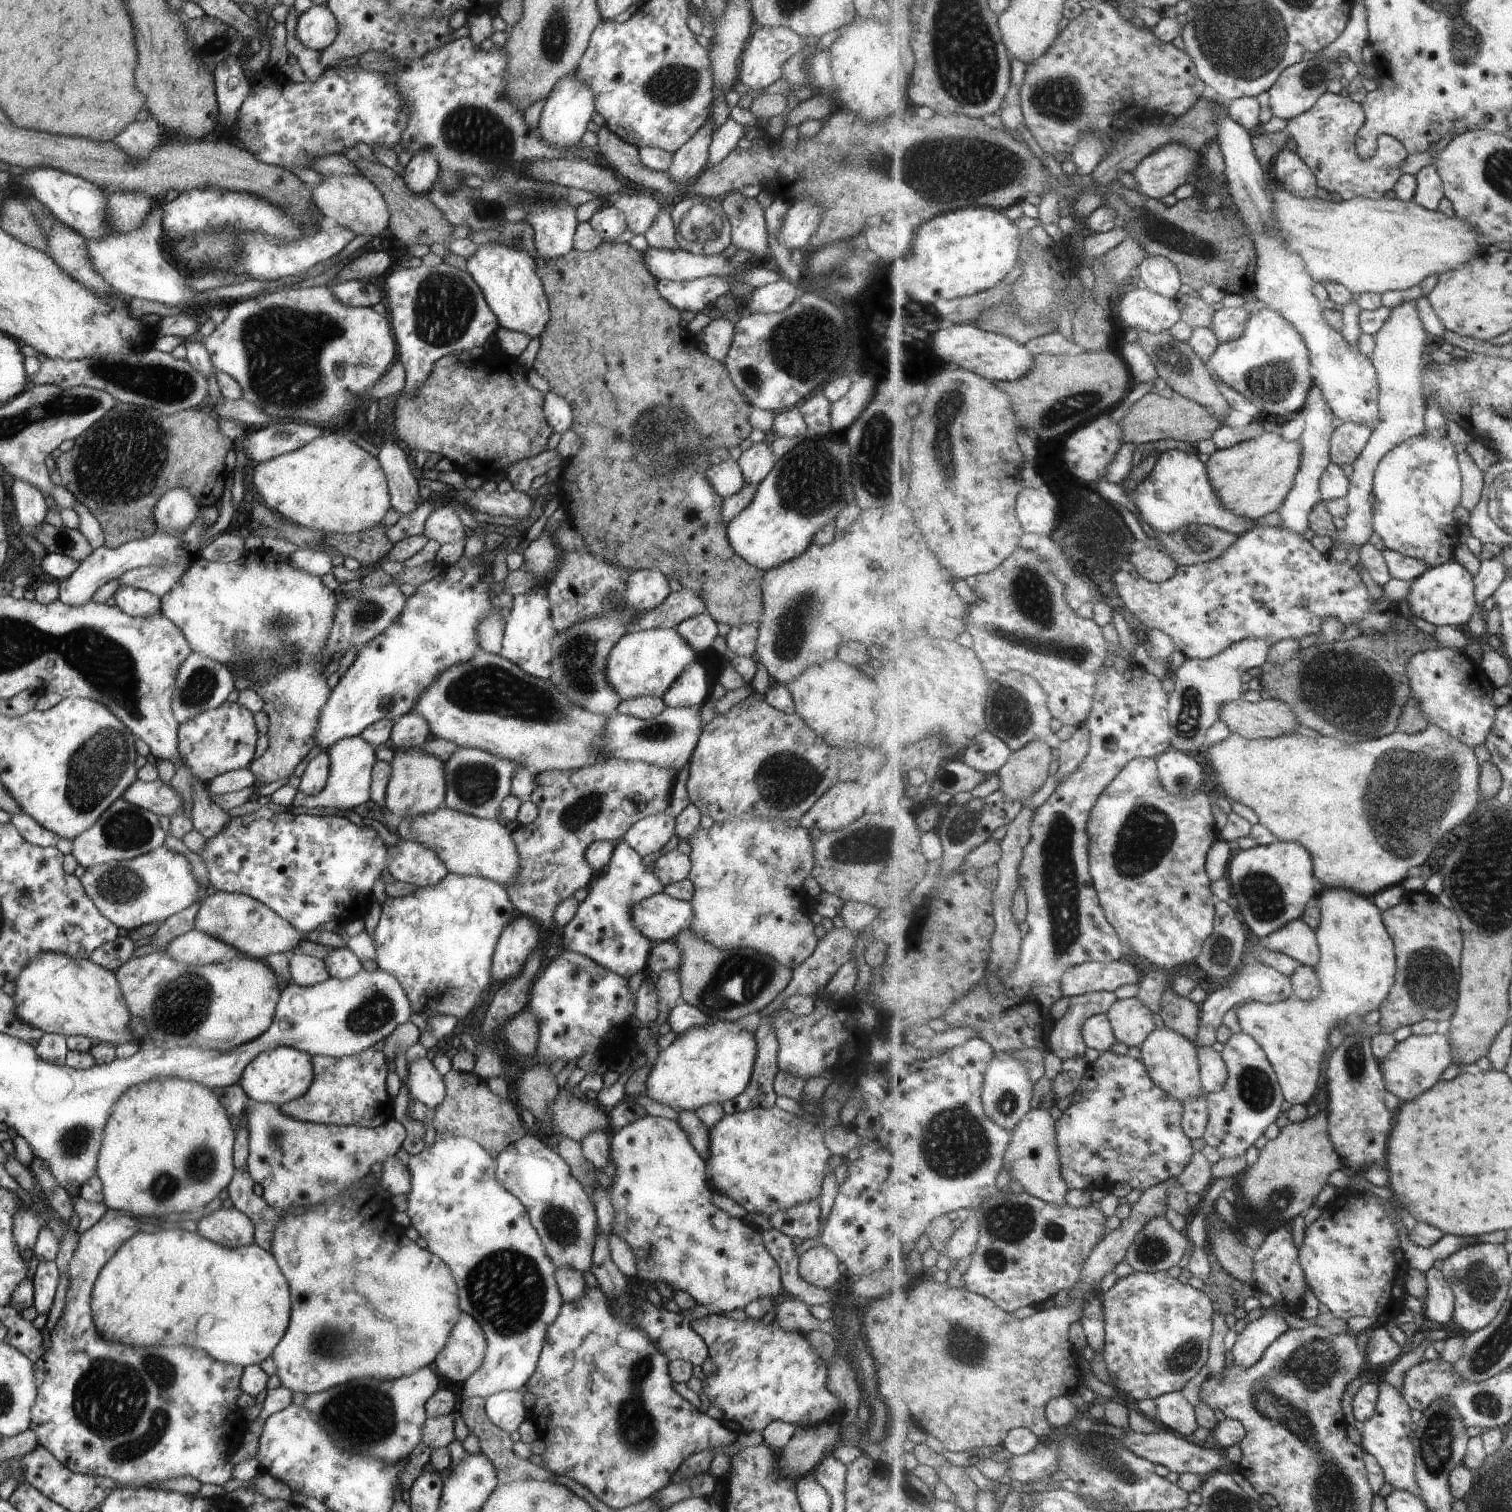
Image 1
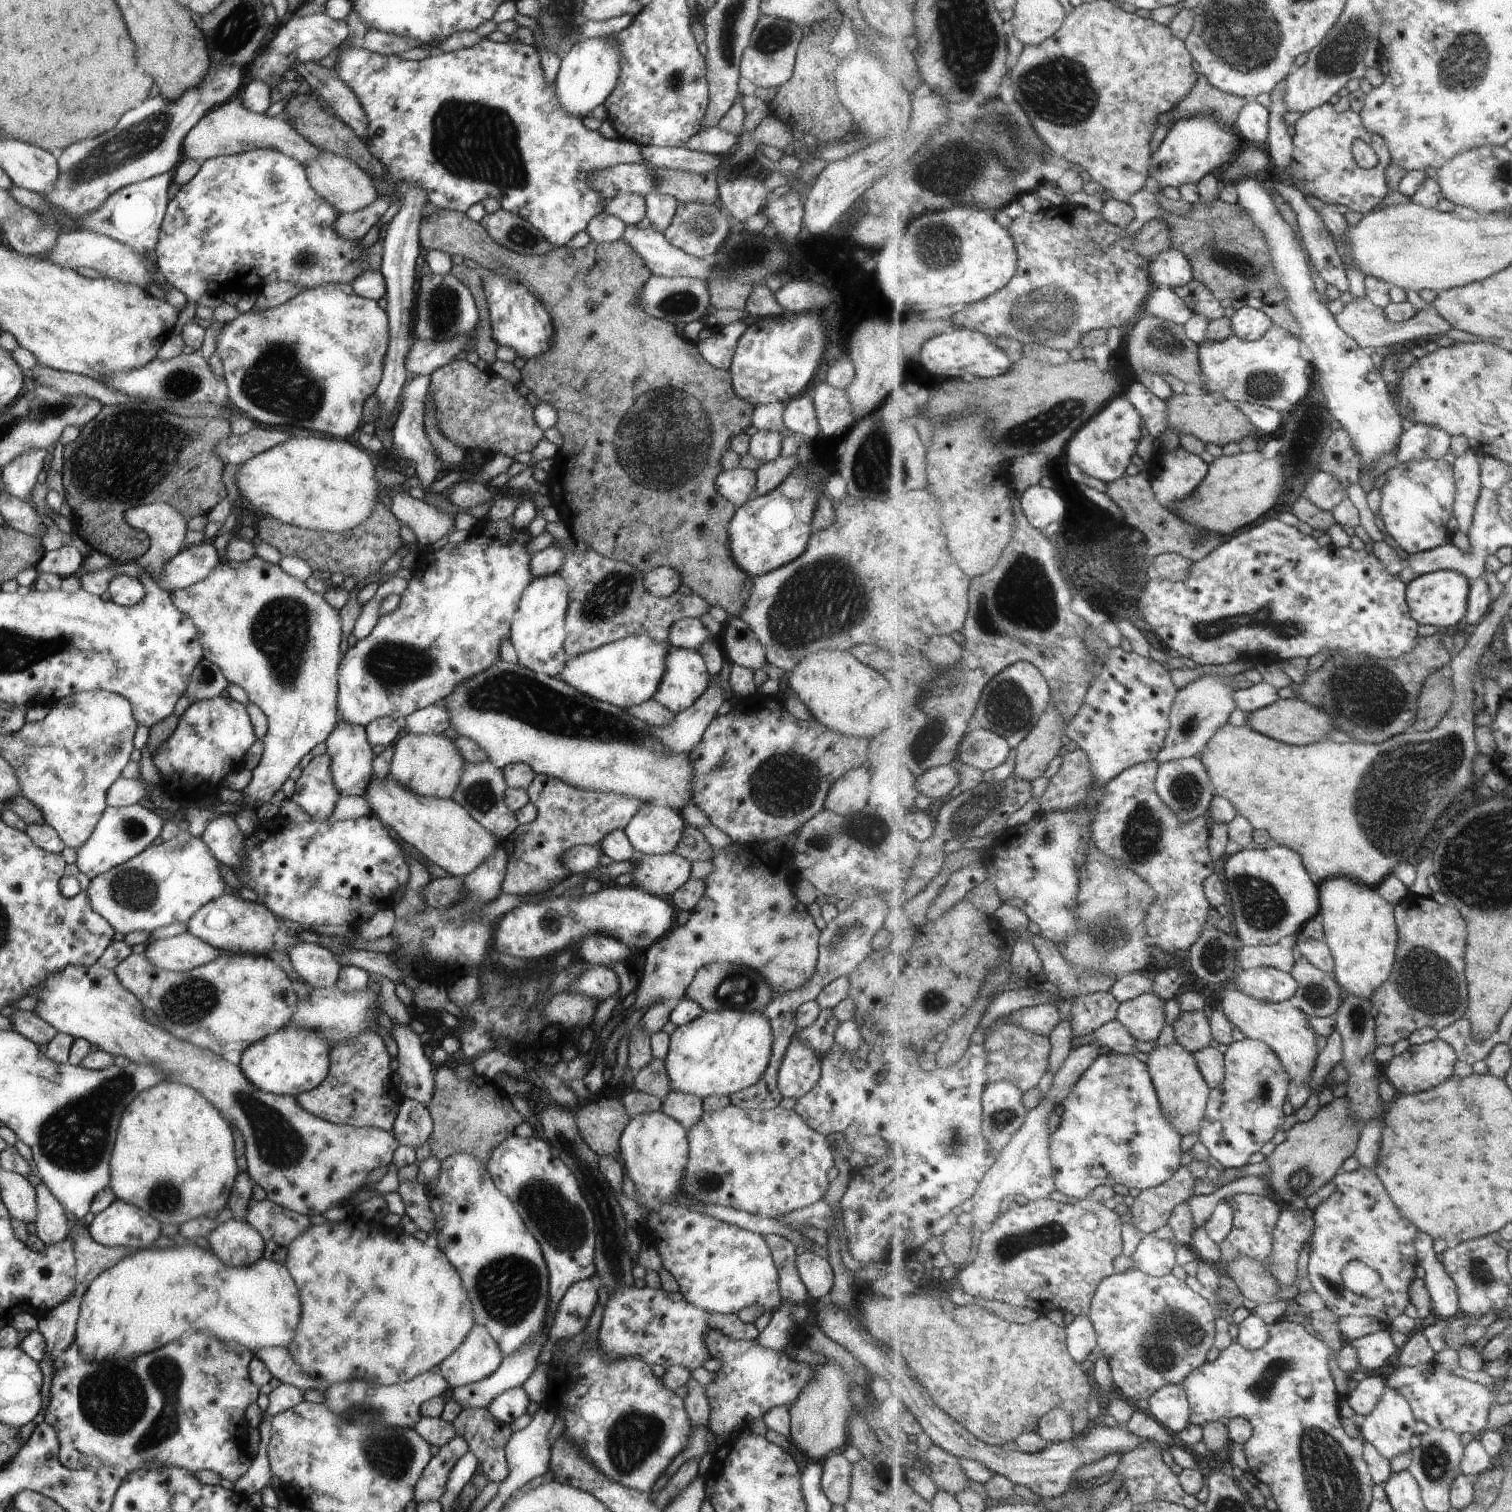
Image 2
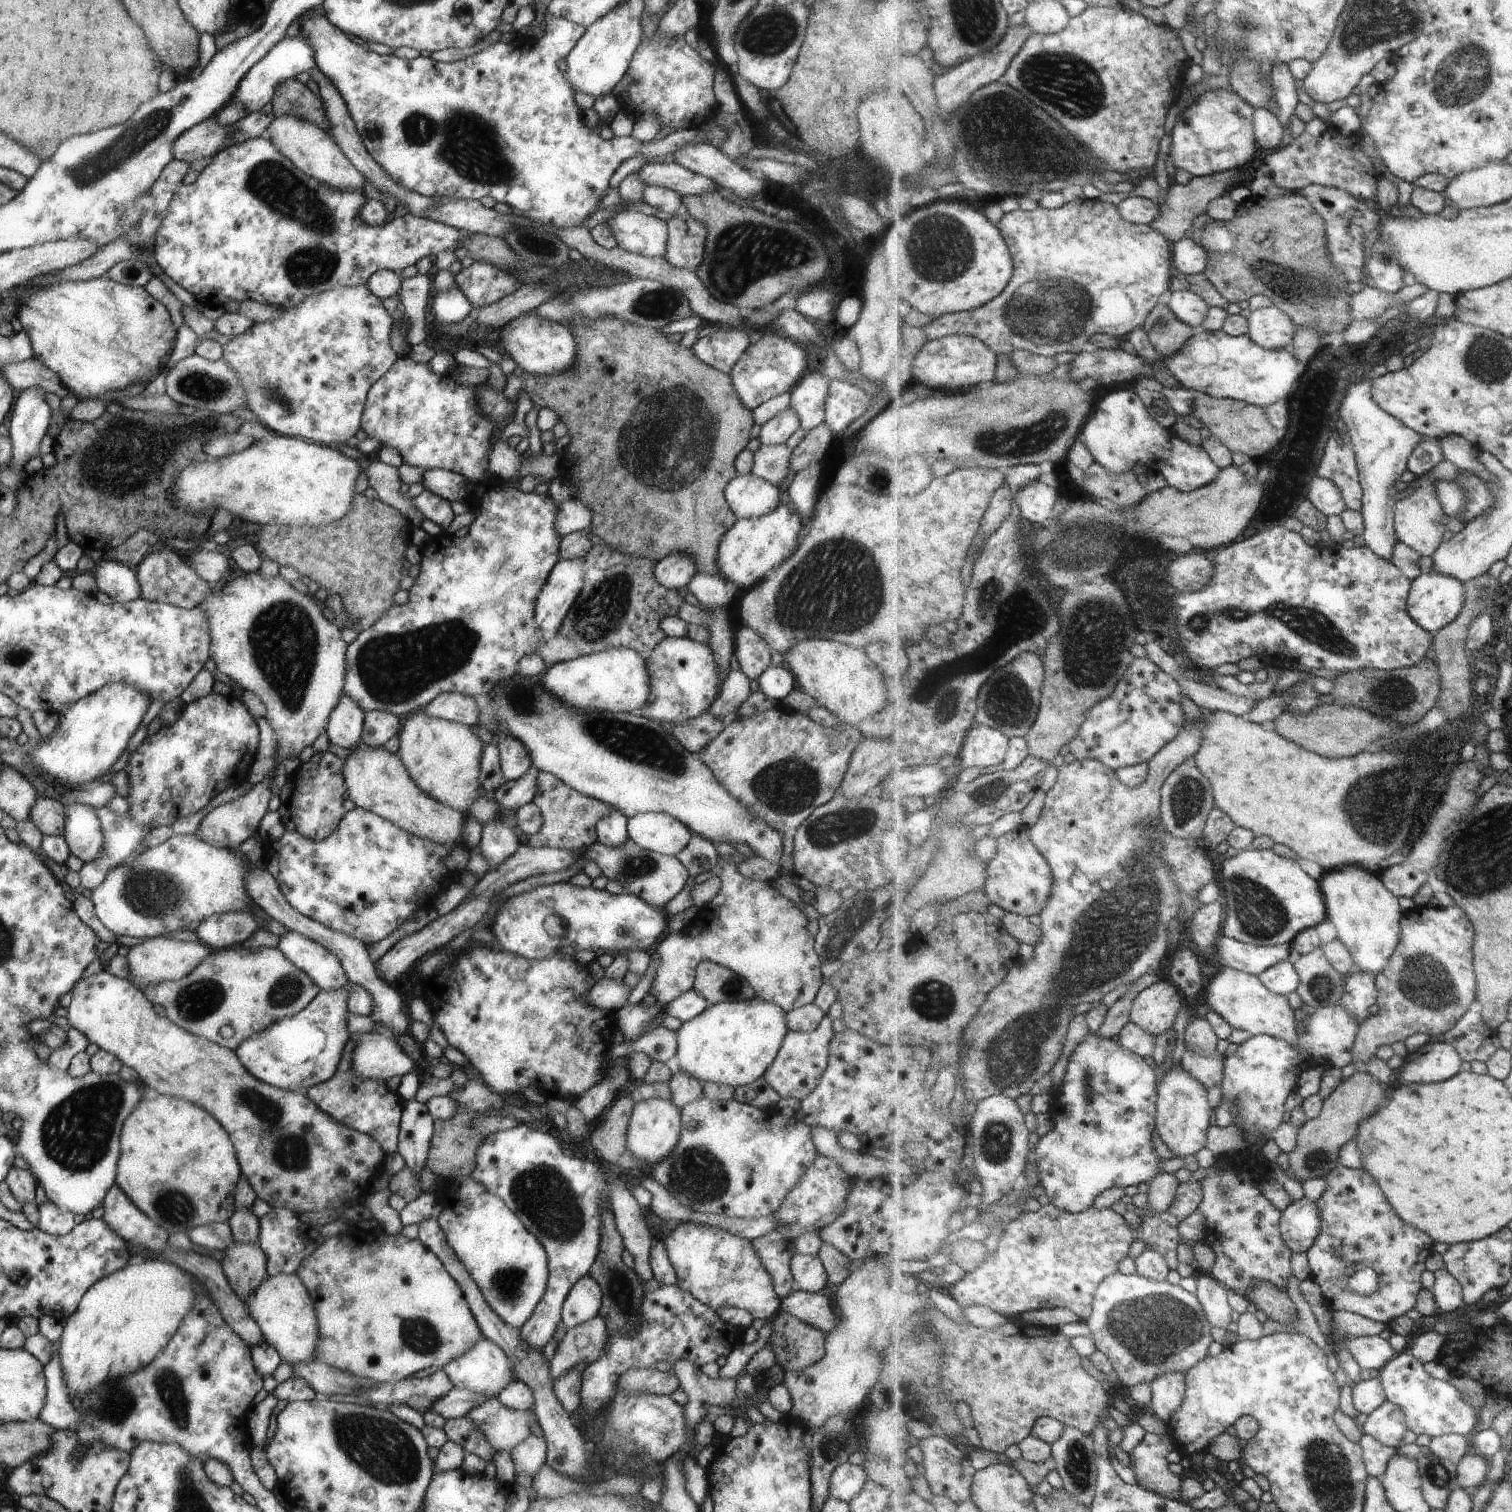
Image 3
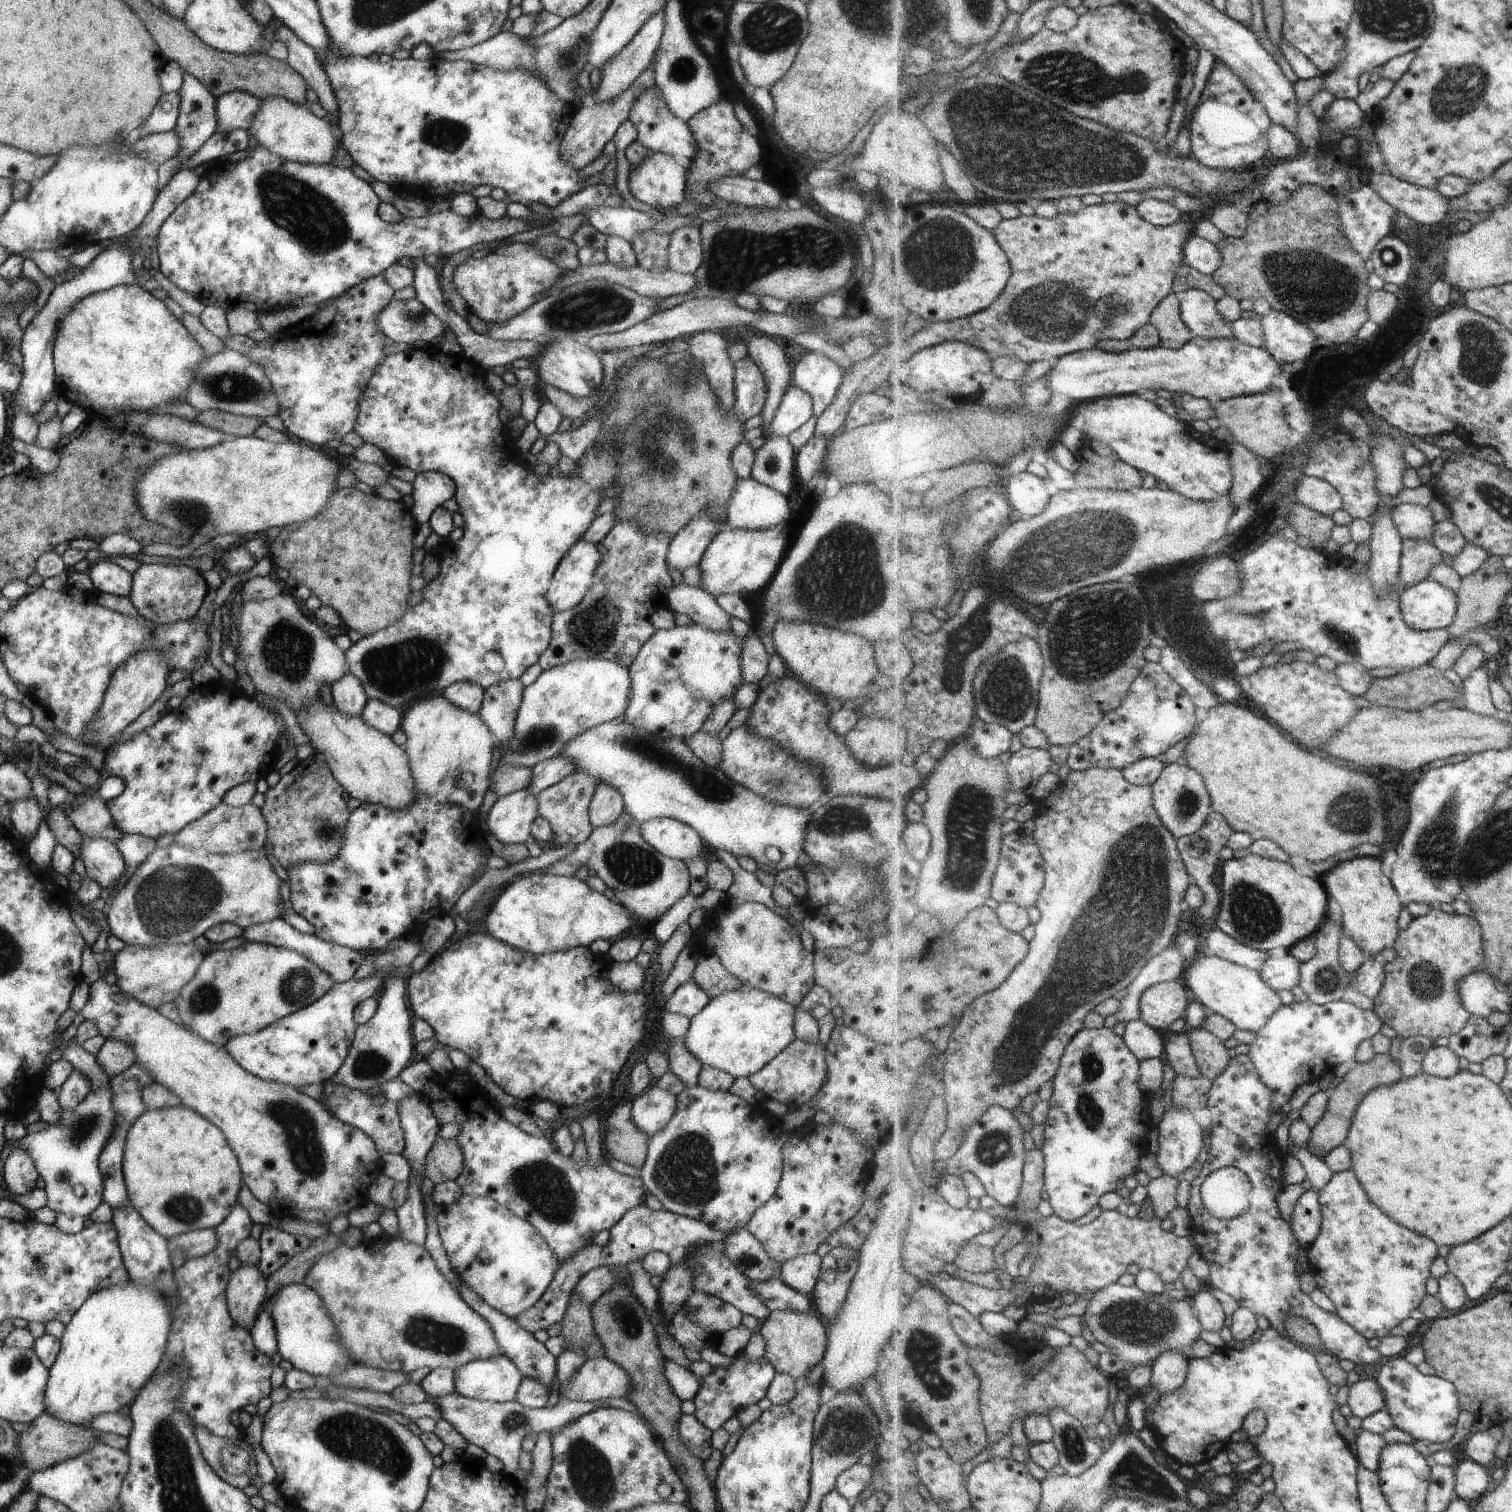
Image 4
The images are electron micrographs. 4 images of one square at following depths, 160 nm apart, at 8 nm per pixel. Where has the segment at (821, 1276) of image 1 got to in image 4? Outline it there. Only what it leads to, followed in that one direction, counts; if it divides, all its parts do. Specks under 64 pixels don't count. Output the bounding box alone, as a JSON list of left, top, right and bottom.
[777,1253,819,1295]

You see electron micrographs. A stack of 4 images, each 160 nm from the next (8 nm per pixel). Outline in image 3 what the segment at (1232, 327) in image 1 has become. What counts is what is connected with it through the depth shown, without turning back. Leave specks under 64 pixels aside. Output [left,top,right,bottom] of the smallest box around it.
[1248,307,1296,350]

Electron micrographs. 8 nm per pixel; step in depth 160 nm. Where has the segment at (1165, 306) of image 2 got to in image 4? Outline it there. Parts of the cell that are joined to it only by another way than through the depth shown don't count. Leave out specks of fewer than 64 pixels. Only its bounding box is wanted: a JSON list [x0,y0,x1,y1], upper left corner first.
[1177,289,1234,339]

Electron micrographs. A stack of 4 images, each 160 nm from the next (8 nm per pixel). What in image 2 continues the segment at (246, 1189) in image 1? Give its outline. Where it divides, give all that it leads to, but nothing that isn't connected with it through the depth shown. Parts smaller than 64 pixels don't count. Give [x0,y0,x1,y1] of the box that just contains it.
[244,1198,311,1264]

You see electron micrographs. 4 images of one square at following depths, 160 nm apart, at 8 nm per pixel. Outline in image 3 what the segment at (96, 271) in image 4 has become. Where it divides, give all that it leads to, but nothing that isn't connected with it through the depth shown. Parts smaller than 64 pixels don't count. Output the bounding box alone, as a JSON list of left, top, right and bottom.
[8,387,52,468]

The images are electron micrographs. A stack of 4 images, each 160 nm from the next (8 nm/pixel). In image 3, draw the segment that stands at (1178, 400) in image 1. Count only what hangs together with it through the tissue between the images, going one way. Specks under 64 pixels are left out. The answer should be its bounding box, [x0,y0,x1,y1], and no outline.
[1194,393,1281,461]

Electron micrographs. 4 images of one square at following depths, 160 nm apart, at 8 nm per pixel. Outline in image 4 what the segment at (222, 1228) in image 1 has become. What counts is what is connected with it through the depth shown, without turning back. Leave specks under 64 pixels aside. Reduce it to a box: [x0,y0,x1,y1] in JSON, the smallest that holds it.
[225,1265,266,1330]

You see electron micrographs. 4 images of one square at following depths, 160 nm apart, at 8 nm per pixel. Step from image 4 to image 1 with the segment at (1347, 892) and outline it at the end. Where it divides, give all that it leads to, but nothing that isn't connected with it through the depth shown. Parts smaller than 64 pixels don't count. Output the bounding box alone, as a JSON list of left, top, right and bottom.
[1238,887,1398,1105]

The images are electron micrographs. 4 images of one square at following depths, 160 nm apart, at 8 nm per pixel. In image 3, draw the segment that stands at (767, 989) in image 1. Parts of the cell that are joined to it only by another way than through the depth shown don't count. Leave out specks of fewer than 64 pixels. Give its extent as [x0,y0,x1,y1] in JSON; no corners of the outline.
[692,959,756,1005]

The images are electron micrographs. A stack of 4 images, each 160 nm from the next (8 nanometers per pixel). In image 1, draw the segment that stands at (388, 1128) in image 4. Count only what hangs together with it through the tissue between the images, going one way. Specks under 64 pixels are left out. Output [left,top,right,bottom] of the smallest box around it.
[279,1047,392,1128]

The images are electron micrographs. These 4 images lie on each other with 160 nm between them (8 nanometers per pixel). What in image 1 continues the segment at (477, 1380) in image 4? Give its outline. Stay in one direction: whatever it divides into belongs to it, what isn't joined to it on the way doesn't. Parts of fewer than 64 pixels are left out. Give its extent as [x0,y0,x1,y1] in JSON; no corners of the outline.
[433,1312,486,1384]

